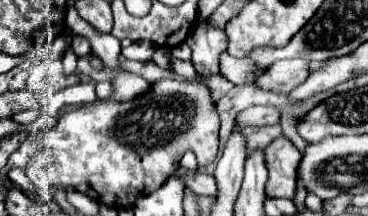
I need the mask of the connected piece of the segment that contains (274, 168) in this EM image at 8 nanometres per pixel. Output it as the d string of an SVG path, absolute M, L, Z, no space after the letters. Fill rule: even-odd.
M279 135L265 149L265 161L269 169L267 197L287 197L293 199L297 189L297 165L299 149L291 139Z

